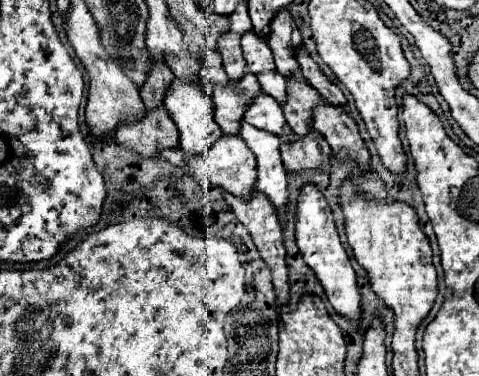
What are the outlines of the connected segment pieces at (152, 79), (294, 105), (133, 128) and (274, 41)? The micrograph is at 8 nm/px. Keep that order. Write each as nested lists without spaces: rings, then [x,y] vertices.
[[[152,63],[150,75],[140,91],[144,105],[152,109],[158,107],[164,101],[164,91],[168,91],[168,87],[172,85],[172,79],[174,79],[174,73],[166,63]]]
[[[290,77],[288,79],[288,99],[282,103],[286,121],[290,129],[302,137],[308,133],[308,127],[312,127],[312,111],[316,105],[322,105],[320,93],[316,93],[314,87],[308,87],[304,77]]]
[[[164,105],[156,111],[148,111],[142,121],[120,125],[114,139],[138,155],[158,155],[158,151],[164,147],[180,145],[176,125],[172,123]]]
[[[288,9],[278,11],[278,15],[274,17],[272,31],[268,35],[268,47],[272,49],[276,67],[284,77],[294,75],[300,69],[296,51],[302,47],[302,33],[298,31]]]

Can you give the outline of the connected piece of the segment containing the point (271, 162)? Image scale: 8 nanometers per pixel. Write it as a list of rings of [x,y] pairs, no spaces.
[[[242,121],[240,137],[252,149],[258,159],[258,183],[256,189],[264,193],[272,205],[276,205],[276,213],[280,223],[286,223],[286,207],[288,207],[288,177],[280,159],[280,137],[258,131],[256,127]]]

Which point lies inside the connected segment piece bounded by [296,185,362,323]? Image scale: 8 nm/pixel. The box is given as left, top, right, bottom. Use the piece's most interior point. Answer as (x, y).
(317, 237)

